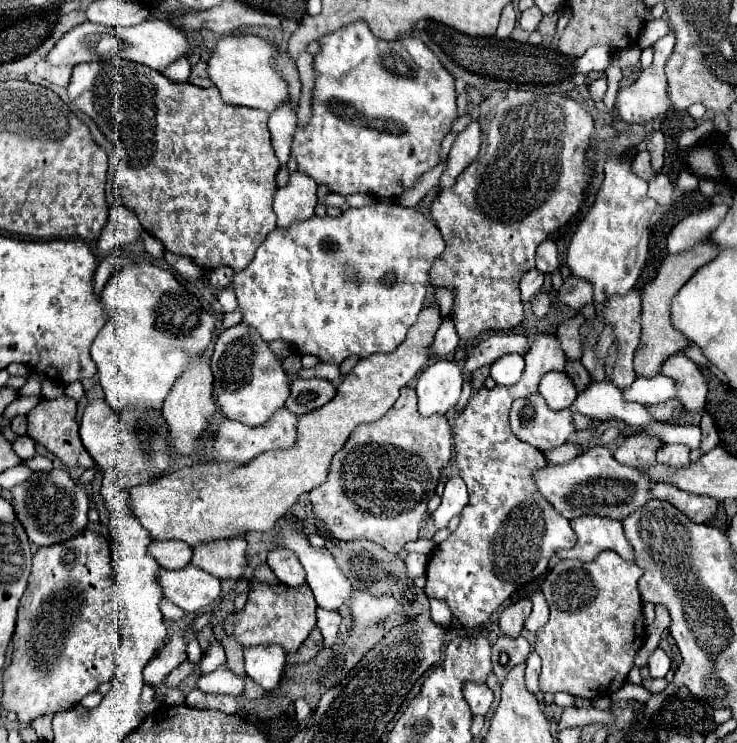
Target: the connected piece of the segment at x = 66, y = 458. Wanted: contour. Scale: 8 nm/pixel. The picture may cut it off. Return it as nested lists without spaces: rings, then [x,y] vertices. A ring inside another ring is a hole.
[[[63,396],[63,398],[57,398],[57,400],[43,400],[27,414],[27,426],[29,426],[27,434],[33,440],[37,440],[39,444],[43,444],[49,452],[53,452],[63,462],[63,466],[67,466],[67,468],[73,468],[73,466],[91,468],[95,462],[91,460],[89,452],[81,444],[75,414],[77,414],[77,404],[69,396]]]

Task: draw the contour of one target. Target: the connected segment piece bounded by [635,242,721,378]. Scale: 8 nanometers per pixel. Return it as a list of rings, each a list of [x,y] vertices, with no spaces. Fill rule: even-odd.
[[[699,242],[693,248],[681,252],[681,254],[669,254],[661,268],[657,278],[645,286],[643,290],[643,332],[641,332],[641,344],[635,352],[635,374],[637,376],[645,376],[645,378],[653,378],[659,374],[661,364],[677,352],[683,352],[687,346],[691,346],[691,340],[685,340],[685,336],[681,336],[681,332],[677,332],[669,320],[669,304],[673,300],[673,296],[681,290],[681,286],[685,286],[685,280],[689,280],[689,276],[693,276],[693,272],[697,272],[697,268],[705,266],[709,260],[715,260],[719,256],[719,246],[715,246],[713,242]]]

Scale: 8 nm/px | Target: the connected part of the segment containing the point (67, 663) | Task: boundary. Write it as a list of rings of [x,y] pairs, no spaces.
[[[85,528],[85,532],[79,532],[77,536],[61,542],[61,544],[51,544],[51,546],[43,546],[35,552],[33,556],[33,568],[31,568],[31,576],[29,576],[29,584],[27,590],[21,598],[21,606],[19,606],[19,618],[17,618],[17,628],[13,634],[13,658],[11,664],[7,666],[7,670],[3,672],[3,710],[7,712],[15,712],[17,714],[17,722],[21,724],[31,724],[35,718],[39,716],[47,716],[47,714],[57,714],[57,712],[67,712],[71,708],[75,708],[81,698],[89,692],[95,692],[99,688],[99,684],[111,680],[117,672],[117,662],[113,658],[113,650],[119,644],[119,622],[115,618],[115,610],[113,610],[113,602],[111,602],[111,594],[115,592],[115,580],[113,580],[113,560],[111,560],[111,546],[107,542],[107,538],[103,538],[101,534]]]

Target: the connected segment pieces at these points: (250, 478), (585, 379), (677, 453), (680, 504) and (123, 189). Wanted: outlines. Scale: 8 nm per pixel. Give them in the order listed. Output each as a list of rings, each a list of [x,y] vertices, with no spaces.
[[[427,306],[395,352],[373,354],[359,360],[329,404],[299,418],[297,440],[291,448],[263,452],[247,466],[229,468],[227,464],[201,464],[167,472],[161,480],[131,490],[133,514],[149,530],[153,540],[183,540],[189,546],[231,538],[249,530],[271,530],[301,494],[311,492],[327,480],[331,456],[345,446],[353,428],[379,420],[383,412],[395,404],[399,388],[407,386],[427,364],[427,348],[439,324],[439,308]]]
[[[567,360],[567,368],[565,368],[565,372],[573,378],[575,388],[577,388],[579,392],[591,384],[589,374],[587,374],[587,370],[581,366],[581,362],[579,362],[579,360]]]
[[[665,444],[657,452],[657,462],[673,468],[683,468],[689,464],[689,448],[685,444]]]
[[[655,482],[649,490],[651,498],[655,500],[665,500],[669,504],[673,504],[677,510],[681,510],[689,520],[693,520],[695,524],[707,522],[715,512],[719,502],[709,498],[709,496],[697,496],[697,494],[689,494],[683,492],[671,484],[659,484]]]
[[[103,60],[75,66],[67,94],[69,100],[85,112],[111,142],[115,142],[117,124],[117,146],[127,152],[133,176],[117,176],[121,158],[105,138],[103,148],[109,154],[109,206],[121,204],[133,210],[143,230],[161,240],[169,252],[193,258],[203,270],[229,266],[237,272],[253,260],[257,252],[255,248],[259,248],[265,236],[275,228],[275,212],[271,204],[277,190],[275,174],[279,162],[271,146],[267,112],[223,104],[215,86],[197,88],[187,82],[177,84],[167,80],[161,72],[129,60]]]

